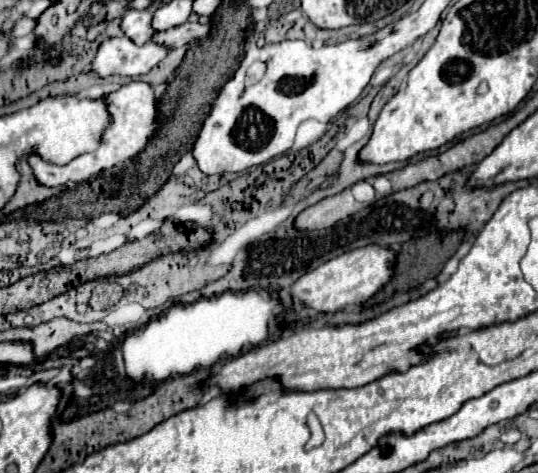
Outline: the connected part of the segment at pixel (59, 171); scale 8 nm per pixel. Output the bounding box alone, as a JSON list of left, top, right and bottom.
[27,82,161,186]

